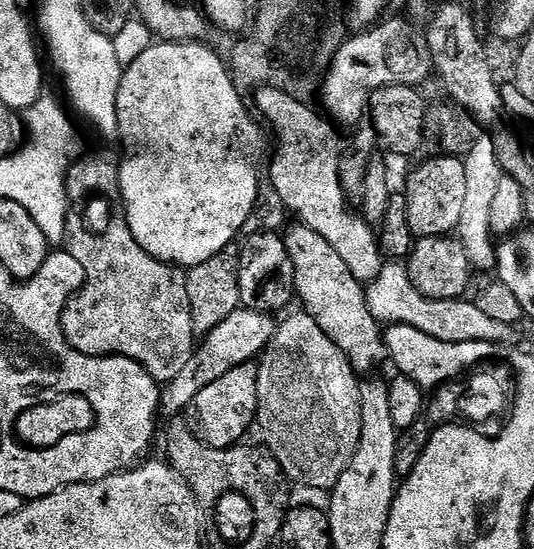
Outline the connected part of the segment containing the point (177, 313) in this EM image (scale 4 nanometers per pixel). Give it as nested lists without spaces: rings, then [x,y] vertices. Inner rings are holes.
[[[75,161],[66,173],[70,207],[64,242],[68,253],[80,260],[86,282],[64,308],[62,331],[76,352],[90,358],[127,358],[140,364],[155,382],[168,383],[180,376],[184,364],[196,352],[185,273],[169,262],[156,260],[136,244],[136,236],[128,228],[126,210],[120,204],[113,207],[106,232],[90,233],[82,219],[82,205],[95,196],[104,197],[111,204],[119,201],[118,166],[82,161]]]

